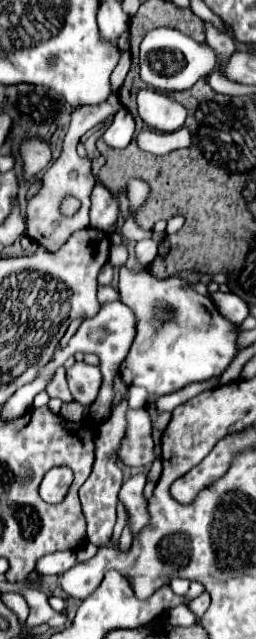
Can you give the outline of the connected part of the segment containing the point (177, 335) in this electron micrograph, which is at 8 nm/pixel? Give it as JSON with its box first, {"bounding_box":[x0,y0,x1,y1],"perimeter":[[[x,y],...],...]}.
{"bounding_box":[120,270,238,396],"perimeter":[[[120,270],[120,300],[130,306],[134,310],[134,314],[138,316],[138,334],[134,338],[134,344],[120,368],[120,376],[122,380],[132,386],[142,386],[148,390],[148,394],[152,396],[164,396],[164,394],[172,394],[180,388],[184,388],[190,382],[200,382],[200,380],[208,380],[212,376],[220,376],[228,364],[234,360],[236,356],[236,338],[238,332],[234,330],[236,326],[232,322],[226,322],[216,306],[210,302],[206,304],[206,298],[196,294],[190,284],[182,278],[166,278],[166,280],[158,280],[154,278],[148,270],[144,272],[134,272],[134,270]]]}

